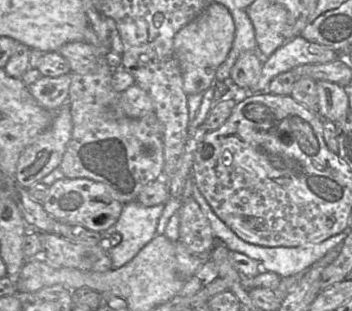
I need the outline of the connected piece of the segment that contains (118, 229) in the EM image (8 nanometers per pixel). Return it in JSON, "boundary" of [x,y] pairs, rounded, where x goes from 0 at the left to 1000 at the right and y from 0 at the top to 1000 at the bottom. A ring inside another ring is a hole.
{"boundary":[[[378,643],[349,659],[324,723],[284,746],[304,762],[321,749],[347,762],[332,791],[307,797],[318,865],[338,865],[369,842],[446,756],[446,720],[463,672],[466,656],[415,666]]]}

